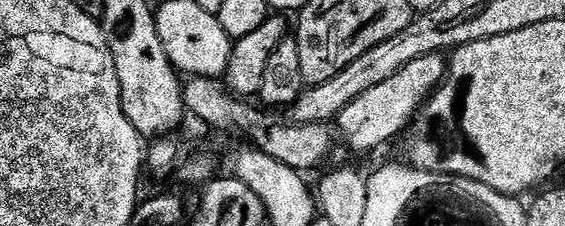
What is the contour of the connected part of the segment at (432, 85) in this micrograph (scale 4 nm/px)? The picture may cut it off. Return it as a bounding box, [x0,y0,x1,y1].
[335,54,447,151]

